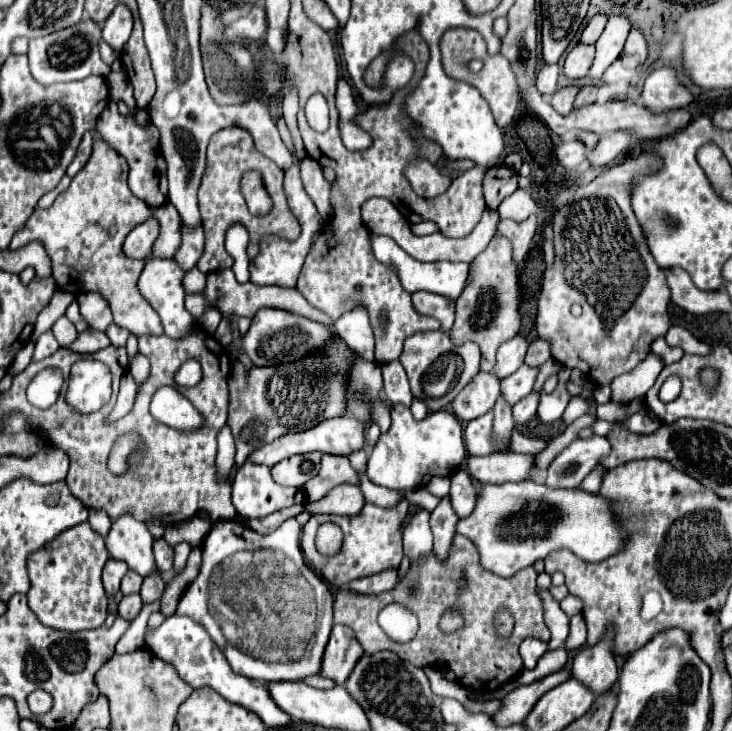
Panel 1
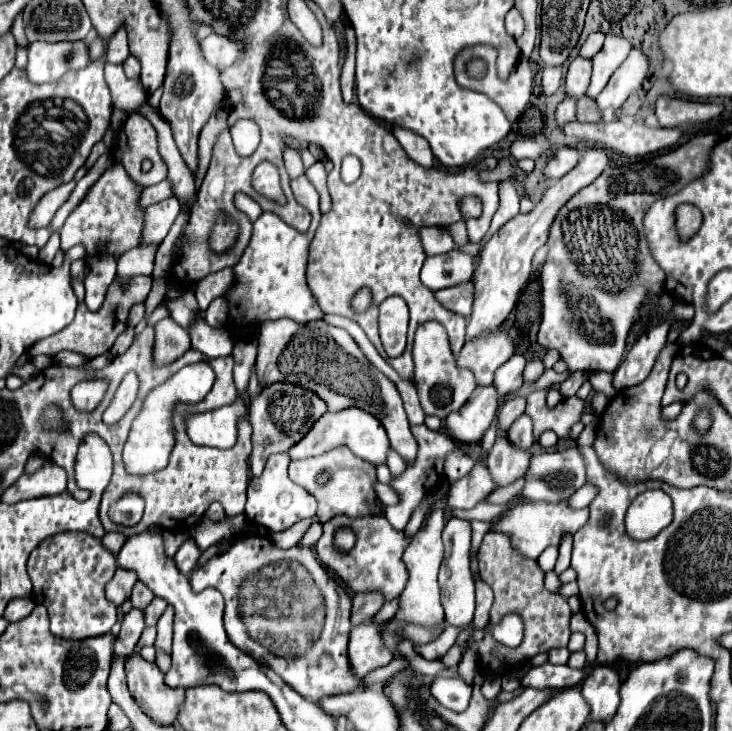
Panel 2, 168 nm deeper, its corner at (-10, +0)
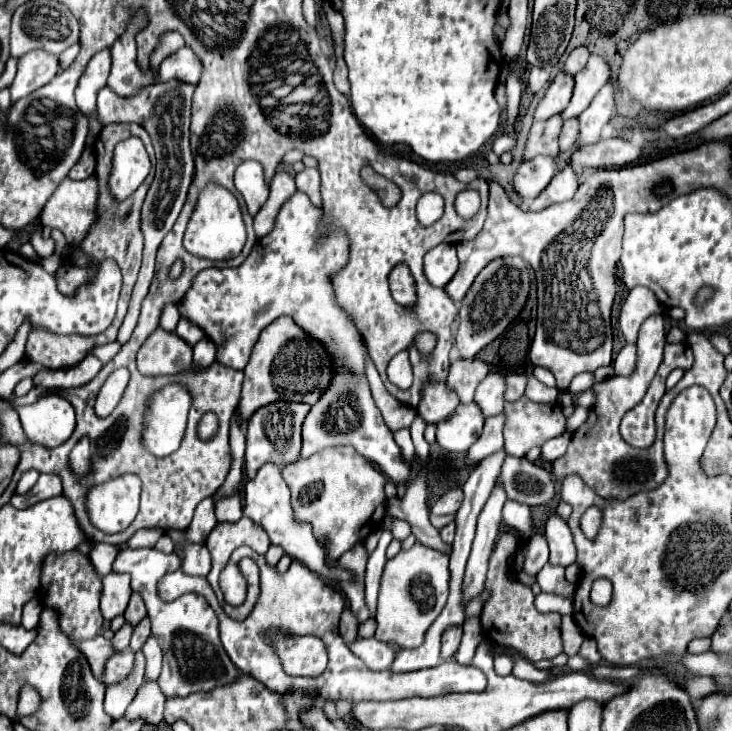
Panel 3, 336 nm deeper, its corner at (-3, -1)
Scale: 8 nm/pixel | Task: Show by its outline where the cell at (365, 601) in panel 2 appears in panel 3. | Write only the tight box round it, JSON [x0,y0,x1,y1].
[339,610,357,644]

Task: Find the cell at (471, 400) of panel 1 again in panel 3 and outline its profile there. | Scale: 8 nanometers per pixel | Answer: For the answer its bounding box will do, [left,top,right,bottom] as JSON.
[437,402,483,452]

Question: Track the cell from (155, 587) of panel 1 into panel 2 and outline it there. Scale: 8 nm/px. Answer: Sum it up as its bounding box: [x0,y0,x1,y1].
[144,597,168,627]

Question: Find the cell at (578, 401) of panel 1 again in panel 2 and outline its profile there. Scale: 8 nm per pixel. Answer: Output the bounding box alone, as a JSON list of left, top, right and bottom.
[526,389,586,439]

